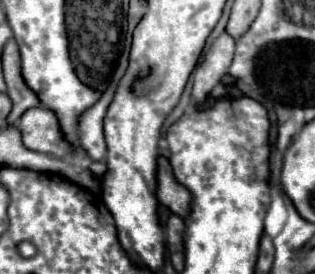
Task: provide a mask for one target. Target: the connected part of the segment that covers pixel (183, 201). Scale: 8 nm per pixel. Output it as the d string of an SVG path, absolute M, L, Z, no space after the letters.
M159 157L159 167L157 167L157 199L183 219L189 217L191 213L193 195L185 185L181 185L175 179L173 169L165 157Z

